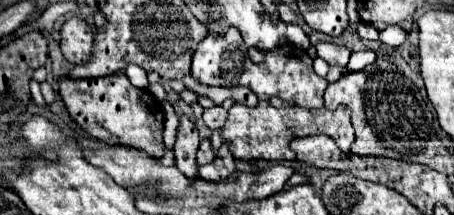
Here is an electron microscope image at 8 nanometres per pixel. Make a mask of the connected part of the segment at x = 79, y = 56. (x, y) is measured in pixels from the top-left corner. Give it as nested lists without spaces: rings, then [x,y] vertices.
[[[72,16],[62,24],[60,48],[62,48],[62,54],[66,60],[70,60],[74,64],[84,64],[84,60],[88,60],[88,56],[90,56],[92,42],[94,42],[94,34],[86,20]]]

